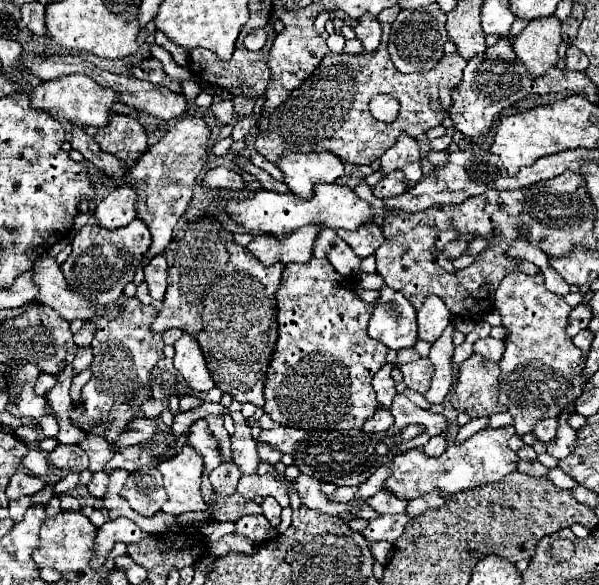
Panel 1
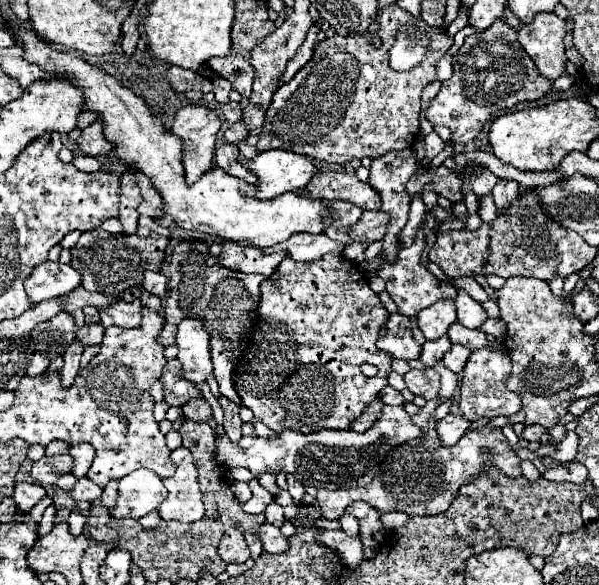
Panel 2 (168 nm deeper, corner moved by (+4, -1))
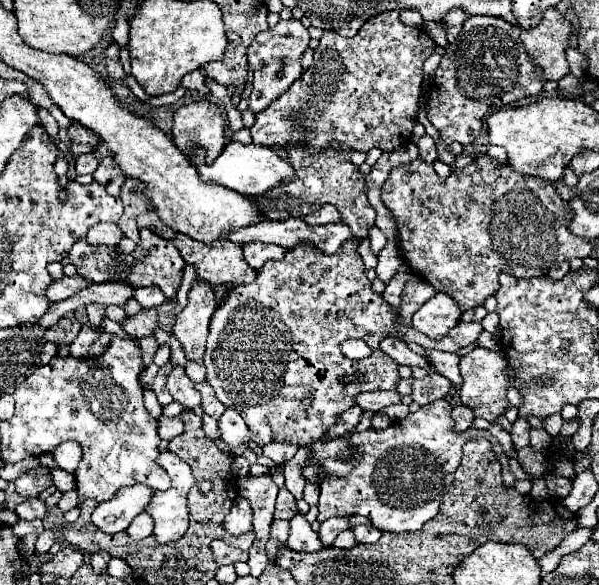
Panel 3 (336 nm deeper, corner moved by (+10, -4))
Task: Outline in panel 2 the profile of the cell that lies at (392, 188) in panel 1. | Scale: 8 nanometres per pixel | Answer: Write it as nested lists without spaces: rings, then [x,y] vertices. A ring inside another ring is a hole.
[[[346,169],[318,171],[306,187],[306,195],[328,201],[350,201],[364,209],[380,209],[382,205],[382,199],[378,197],[378,193],[374,193],[374,187],[370,183],[362,183],[356,173],[348,173]]]

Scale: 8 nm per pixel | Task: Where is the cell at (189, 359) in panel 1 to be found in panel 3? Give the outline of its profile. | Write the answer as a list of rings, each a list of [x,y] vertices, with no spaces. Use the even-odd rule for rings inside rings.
[[[194,280],[188,290],[188,306],[176,316],[172,334],[184,346],[186,358],[190,362],[202,362],[204,344],[208,336],[208,324],[216,310],[214,288],[208,282]]]

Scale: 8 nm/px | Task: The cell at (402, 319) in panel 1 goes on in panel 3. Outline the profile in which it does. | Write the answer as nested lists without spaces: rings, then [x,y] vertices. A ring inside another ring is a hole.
[[[386,338],[380,342],[380,350],[384,354],[388,354],[396,364],[406,364],[406,366],[420,366],[420,368],[428,368],[430,362],[420,356],[420,354],[414,354],[406,342],[398,340],[398,338]]]

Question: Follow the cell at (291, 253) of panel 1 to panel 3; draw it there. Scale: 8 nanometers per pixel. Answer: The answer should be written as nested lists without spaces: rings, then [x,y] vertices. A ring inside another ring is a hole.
[[[176,234],[172,244],[180,250],[186,264],[196,268],[198,278],[214,286],[248,284],[256,280],[256,270],[244,262],[240,244],[230,240],[220,240],[220,244],[200,244],[184,234]]]

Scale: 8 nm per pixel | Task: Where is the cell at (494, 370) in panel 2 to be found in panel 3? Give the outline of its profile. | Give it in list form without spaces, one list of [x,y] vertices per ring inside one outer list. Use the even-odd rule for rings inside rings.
[[[476,346],[474,350],[470,350],[468,354],[464,354],[460,358],[460,372],[464,378],[464,384],[460,388],[460,402],[468,408],[474,410],[476,418],[486,418],[488,422],[494,422],[498,416],[502,416],[508,408],[508,398],[506,398],[506,388],[508,388],[508,380],[504,376],[504,354],[502,352],[494,352],[494,350],[486,350]]]

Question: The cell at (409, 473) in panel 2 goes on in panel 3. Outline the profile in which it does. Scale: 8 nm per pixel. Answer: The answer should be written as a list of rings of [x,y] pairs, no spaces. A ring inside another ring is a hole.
[[[436,400],[426,406],[422,406],[416,414],[408,414],[404,420],[392,422],[388,428],[384,430],[364,430],[364,432],[352,432],[348,442],[354,450],[352,458],[358,462],[348,476],[336,476],[336,474],[326,474],[322,478],[320,484],[320,504],[318,504],[318,522],[324,522],[328,518],[334,516],[352,516],[352,514],[360,514],[364,518],[368,518],[374,528],[378,528],[380,532],[416,532],[424,526],[424,522],[432,520],[438,510],[440,510],[440,482],[442,483],[443,492],[446,492],[452,486],[454,480],[454,472],[460,464],[462,458],[462,446],[466,444],[466,440],[482,436],[492,444],[492,452],[496,454],[500,466],[502,466],[502,480],[504,486],[514,486],[516,478],[510,472],[508,466],[508,458],[502,452],[500,442],[488,432],[488,430],[476,430],[470,428],[470,436],[466,432],[456,432],[454,430],[454,420],[451,418],[451,406],[446,400]]]

